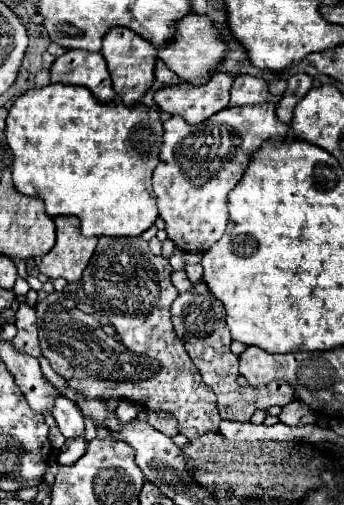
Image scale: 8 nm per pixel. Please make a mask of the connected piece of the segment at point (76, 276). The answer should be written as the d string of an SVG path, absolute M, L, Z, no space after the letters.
M56 216L56 244L54 248L36 258L36 266L48 278L64 278L68 282L80 280L88 260L94 254L98 238L86 238L80 232L76 216Z

